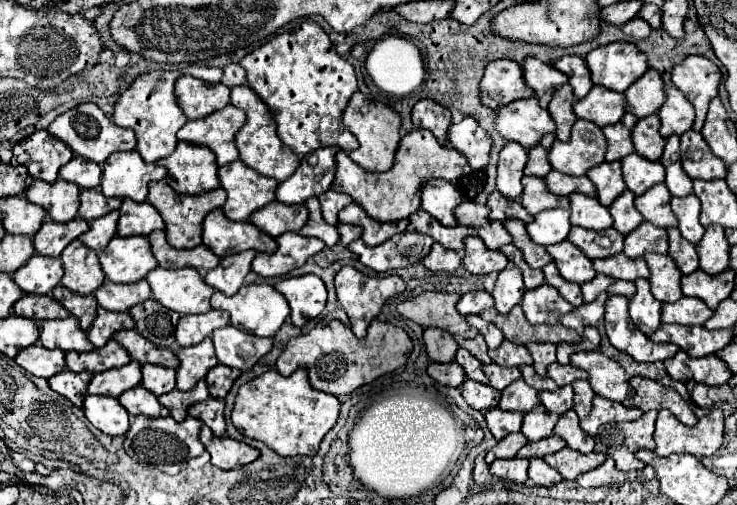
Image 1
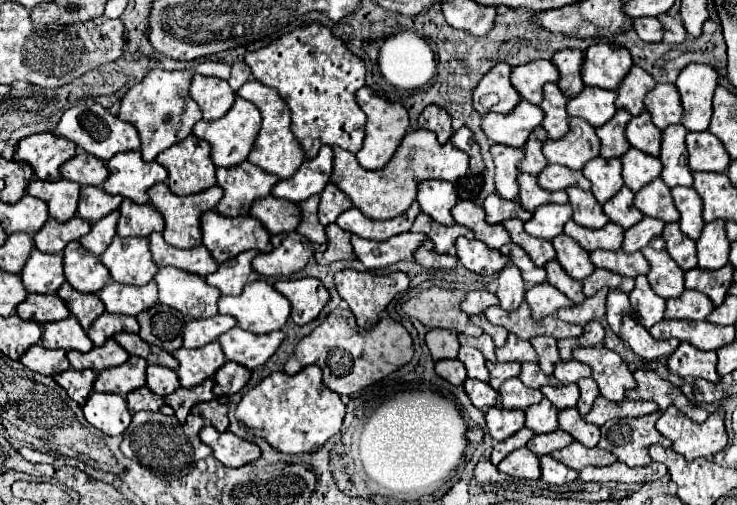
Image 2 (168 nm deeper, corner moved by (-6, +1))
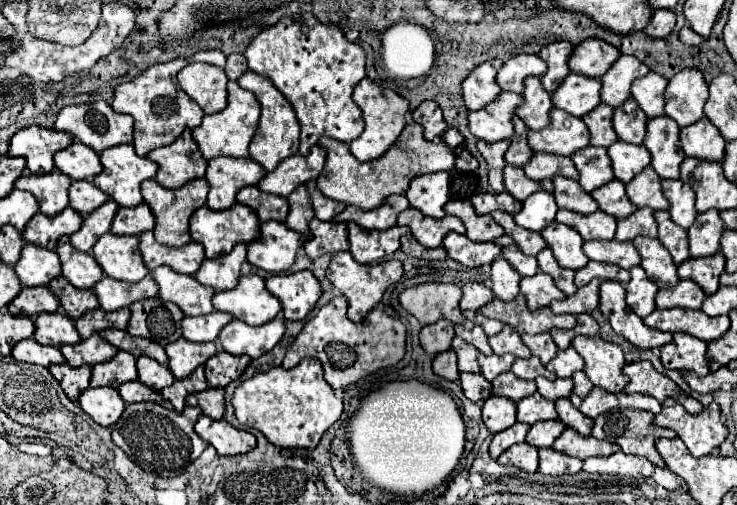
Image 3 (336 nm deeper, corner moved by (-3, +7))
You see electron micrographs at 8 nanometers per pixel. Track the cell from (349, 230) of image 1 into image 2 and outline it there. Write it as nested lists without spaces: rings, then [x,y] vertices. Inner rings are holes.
[[[331,224],[327,228],[327,250],[323,252],[327,262],[337,262],[337,260],[355,260],[353,246],[351,246],[351,234],[347,230],[341,230],[337,224]]]

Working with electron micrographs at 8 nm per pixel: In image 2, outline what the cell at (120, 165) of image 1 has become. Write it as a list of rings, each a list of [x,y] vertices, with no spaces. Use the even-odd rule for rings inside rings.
[[[121,152],[117,158],[111,158],[109,164],[109,178],[103,184],[107,194],[119,194],[129,198],[137,204],[147,204],[149,194],[147,190],[167,180],[167,170],[157,162],[145,162],[139,152]]]

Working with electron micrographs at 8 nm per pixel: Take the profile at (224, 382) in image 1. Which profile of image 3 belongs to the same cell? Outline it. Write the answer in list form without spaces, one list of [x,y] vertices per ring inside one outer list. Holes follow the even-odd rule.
[[[216,352],[206,364],[204,364],[204,374],[208,386],[214,388],[224,388],[232,380],[240,378],[244,368],[248,366],[250,356],[232,356],[228,352]]]

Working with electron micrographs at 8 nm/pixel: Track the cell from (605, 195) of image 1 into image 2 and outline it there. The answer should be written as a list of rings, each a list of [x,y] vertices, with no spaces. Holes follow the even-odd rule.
[[[595,158],[585,164],[583,174],[591,180],[591,192],[593,196],[603,204],[611,200],[621,188],[623,188],[623,176],[621,176],[621,160],[619,158]]]

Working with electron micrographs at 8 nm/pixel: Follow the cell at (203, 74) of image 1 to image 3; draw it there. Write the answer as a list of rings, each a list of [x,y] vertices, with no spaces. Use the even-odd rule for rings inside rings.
[[[204,50],[204,52],[196,52],[190,58],[176,58],[172,62],[154,64],[148,70],[144,70],[140,76],[136,76],[134,80],[116,86],[112,108],[116,112],[130,114],[134,118],[134,148],[138,156],[146,156],[150,150],[158,146],[172,144],[172,140],[178,138],[184,132],[184,128],[200,126],[202,116],[204,116],[202,108],[194,100],[188,98],[188,94],[178,86],[178,80],[176,80],[176,74],[190,62],[218,64],[224,68],[226,54],[222,54],[220,50]]]

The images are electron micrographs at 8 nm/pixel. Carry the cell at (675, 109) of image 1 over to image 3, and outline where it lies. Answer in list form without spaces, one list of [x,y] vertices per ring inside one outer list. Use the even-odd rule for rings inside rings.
[[[648,72],[646,76],[632,82],[632,98],[638,102],[638,106],[646,112],[648,118],[664,114],[666,84],[668,80],[664,76],[658,76],[656,72]]]

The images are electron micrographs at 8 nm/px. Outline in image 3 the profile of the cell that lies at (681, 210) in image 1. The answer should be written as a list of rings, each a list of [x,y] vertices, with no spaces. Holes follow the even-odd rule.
[[[662,180],[662,192],[670,202],[668,212],[670,212],[672,222],[688,230],[690,224],[694,224],[698,216],[694,208],[694,190],[682,180]]]

